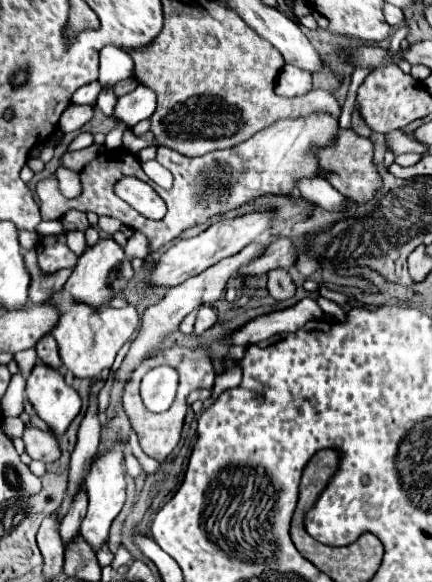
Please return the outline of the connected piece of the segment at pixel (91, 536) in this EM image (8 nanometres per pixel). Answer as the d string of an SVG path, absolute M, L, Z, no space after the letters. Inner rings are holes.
M113 445L105 455L101 455L93 463L93 469L89 471L89 477L85 481L87 495L89 495L89 509L81 523L81 537L89 543L93 551L99 551L101 545L107 541L109 527L125 503L125 475L123 475L121 459L123 459L123 445Z

